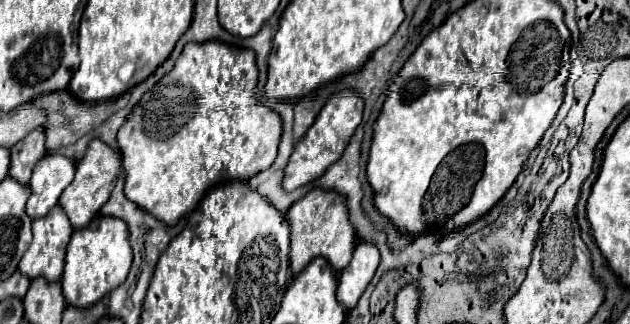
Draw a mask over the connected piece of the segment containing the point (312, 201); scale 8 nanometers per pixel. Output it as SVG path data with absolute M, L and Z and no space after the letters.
M311 189L303 199L291 205L291 209L287 211L287 221L291 225L291 271L293 275L303 271L305 265L315 257L325 257L335 271L341 271L345 265L349 265L357 237L349 221L345 197L341 197L341 193L325 191L325 189Z

